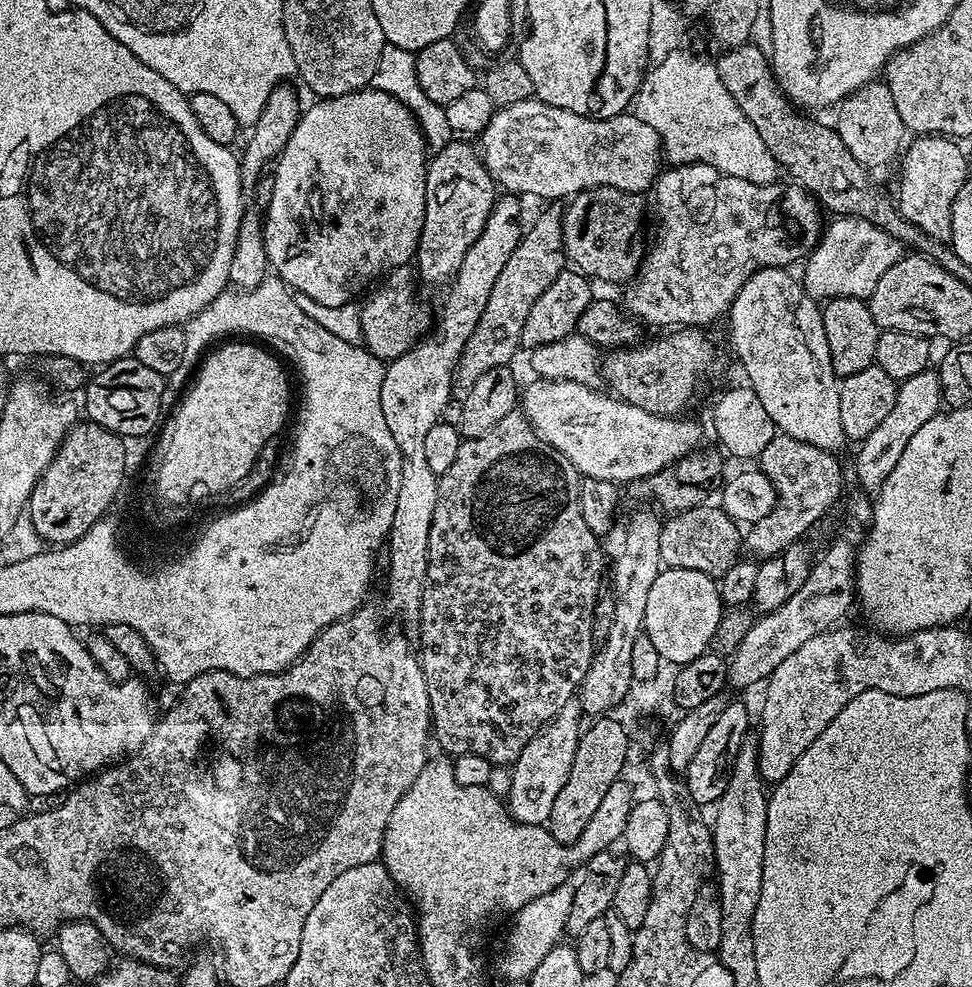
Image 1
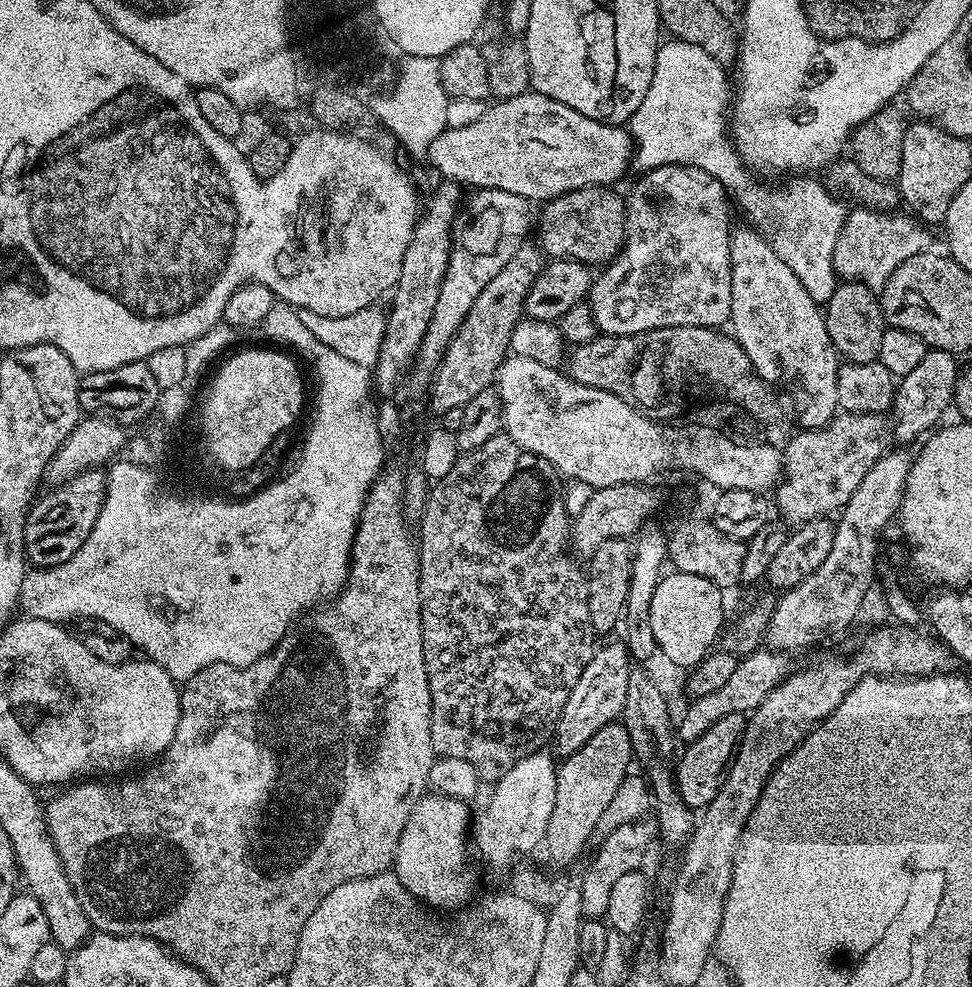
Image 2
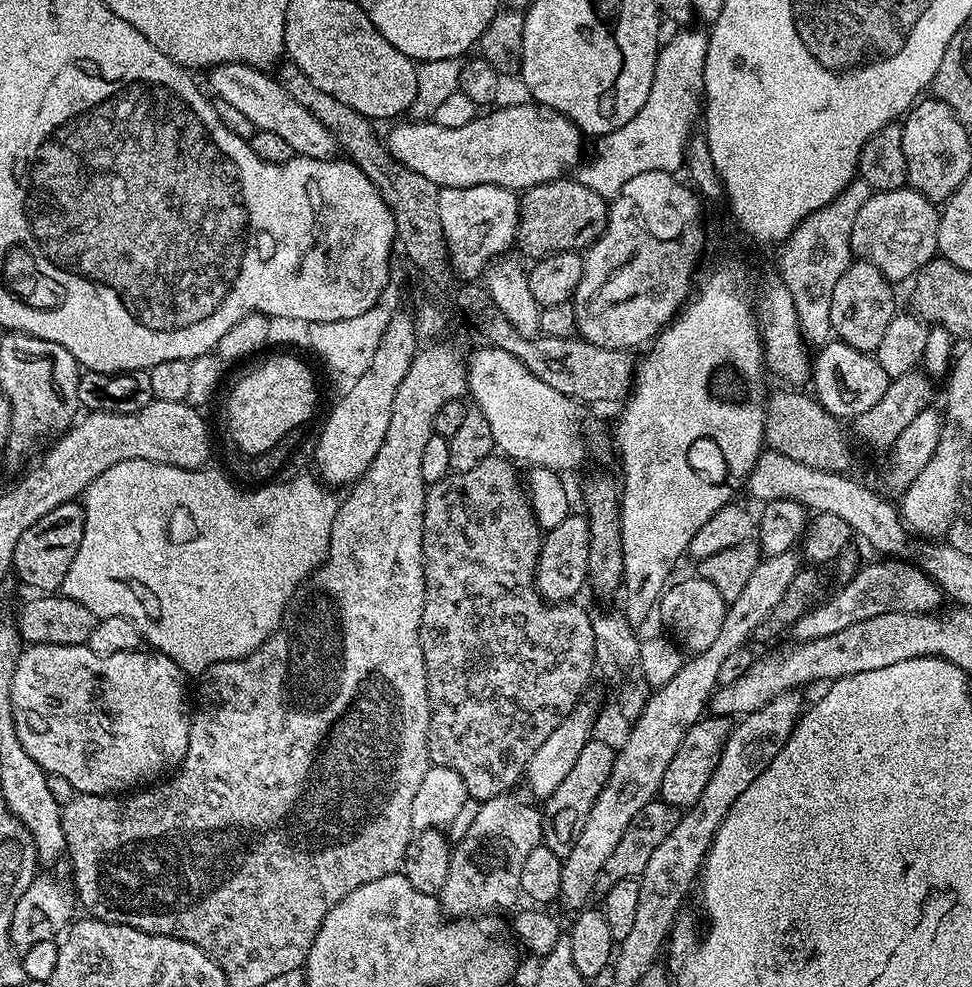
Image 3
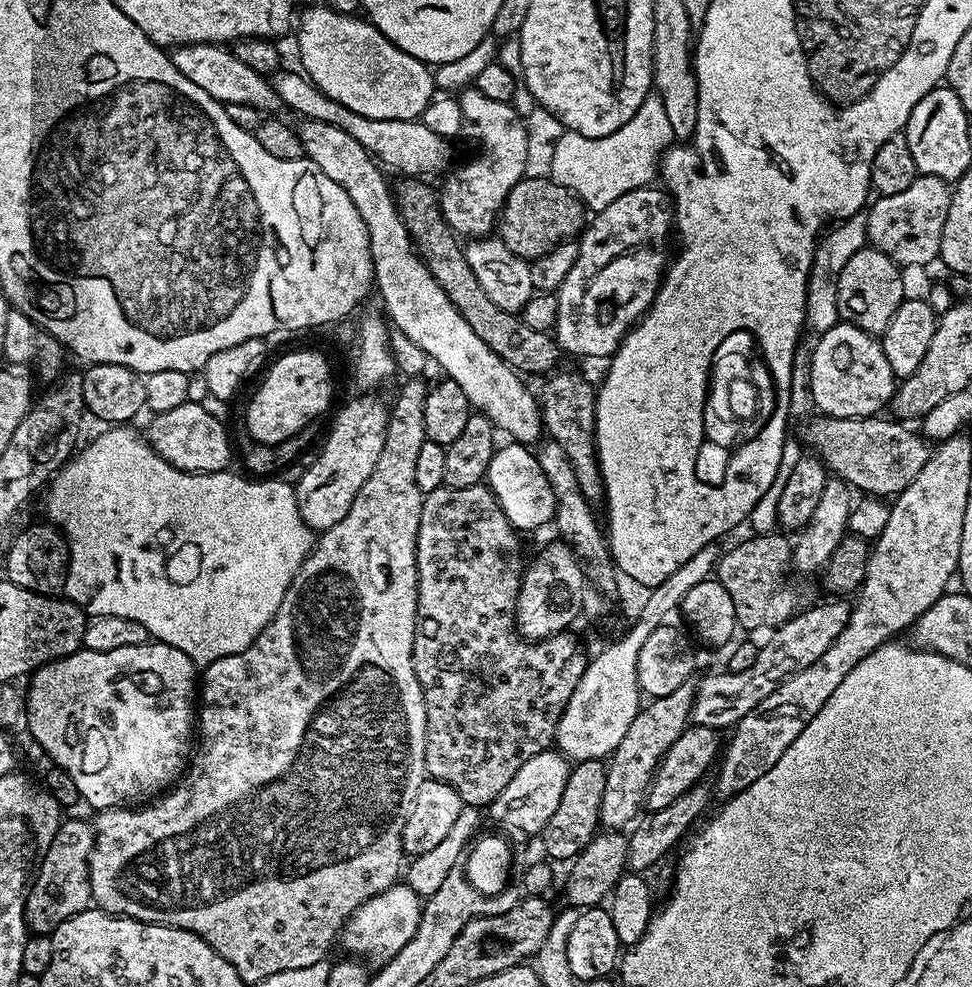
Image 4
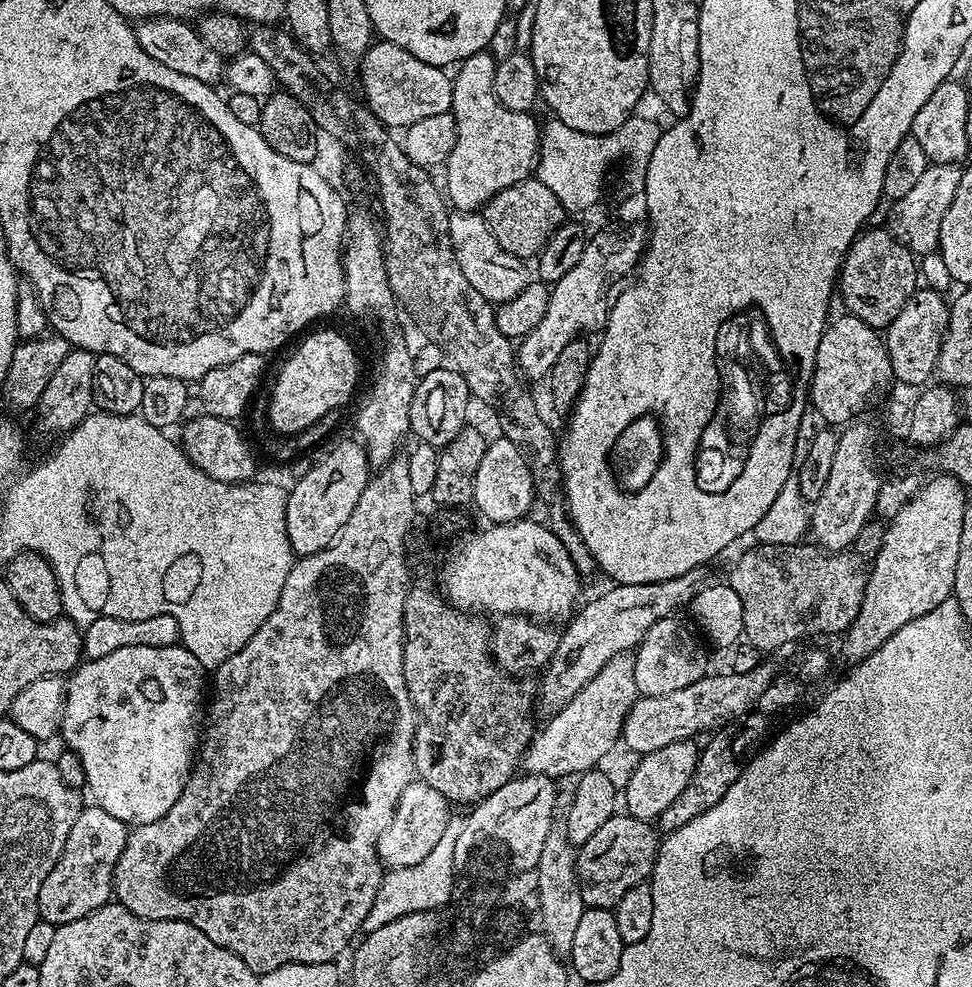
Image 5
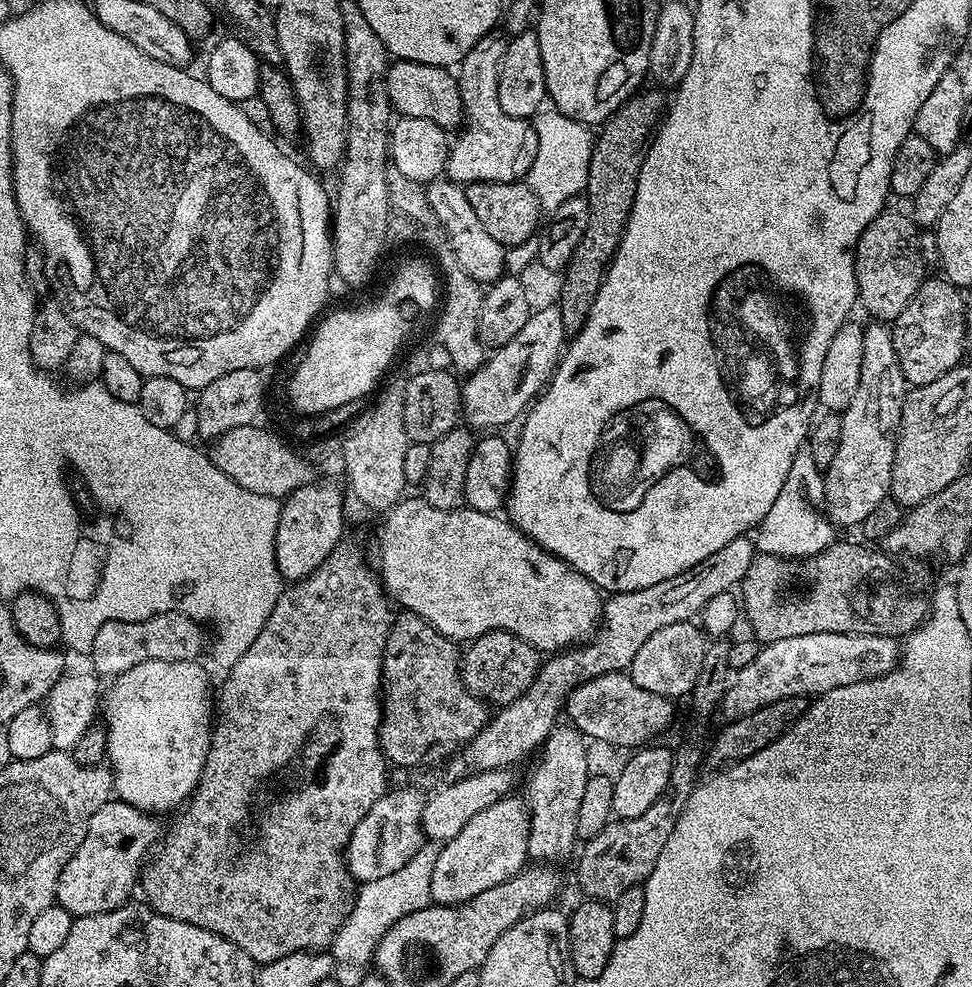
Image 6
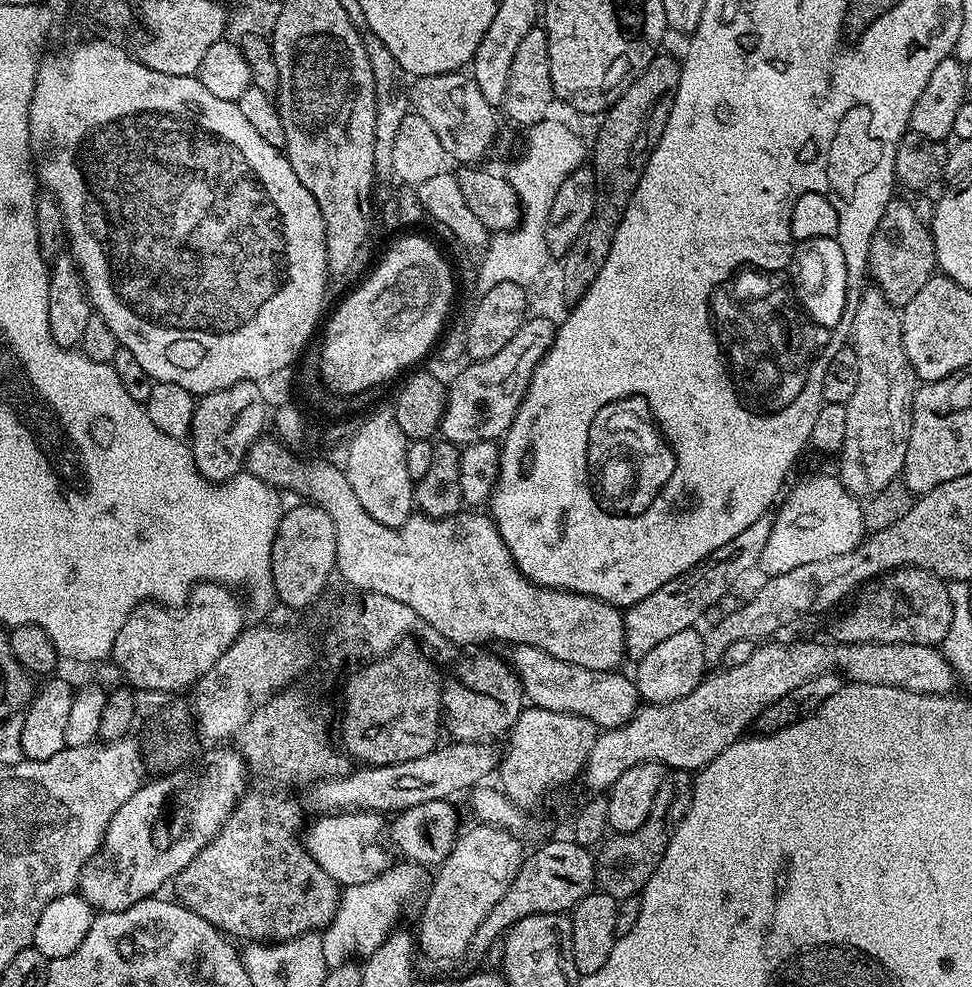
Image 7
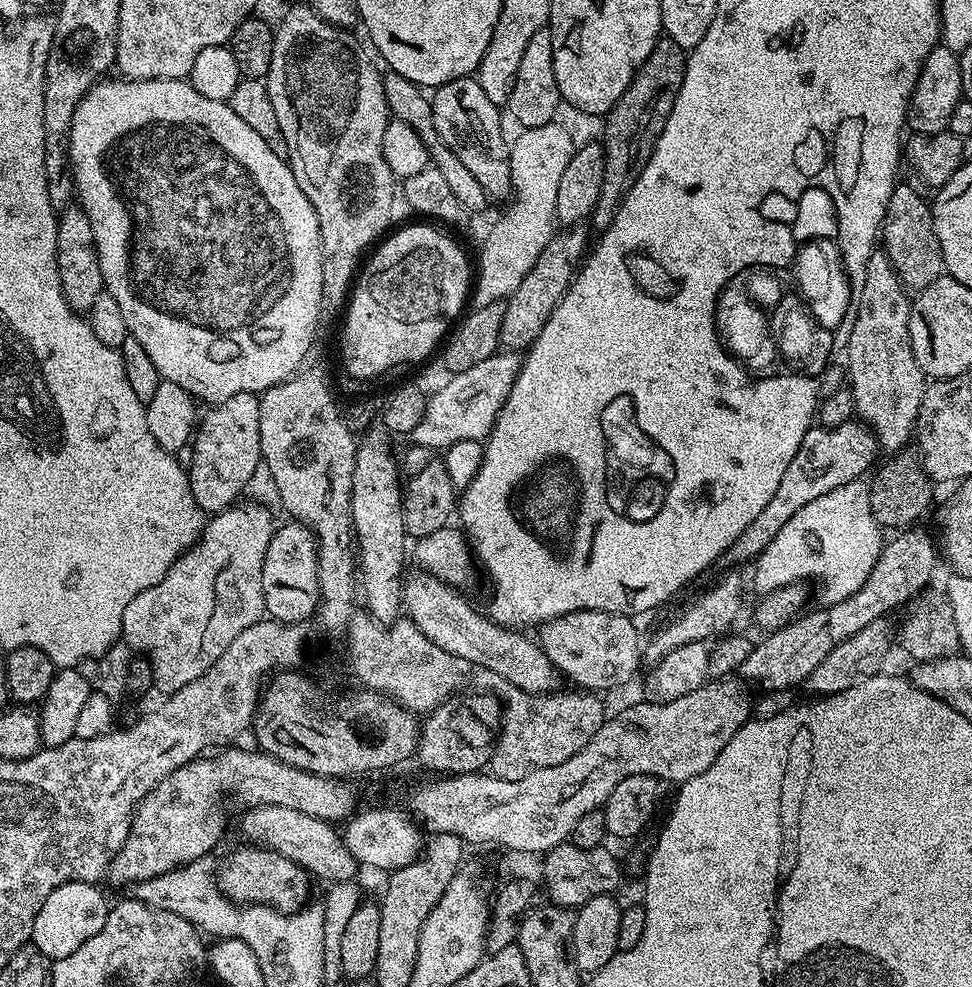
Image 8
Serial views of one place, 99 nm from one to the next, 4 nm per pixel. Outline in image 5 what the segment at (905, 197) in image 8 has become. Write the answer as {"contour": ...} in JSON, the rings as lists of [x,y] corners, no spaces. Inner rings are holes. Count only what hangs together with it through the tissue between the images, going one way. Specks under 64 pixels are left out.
{"contour":[[[887,227],[871,228],[861,231],[844,255],[838,277],[838,296],[848,307],[845,308],[847,315],[862,318],[871,328],[887,330],[890,322],[898,318],[898,310],[906,306],[906,298],[917,287],[917,261],[914,253],[894,239]]]}

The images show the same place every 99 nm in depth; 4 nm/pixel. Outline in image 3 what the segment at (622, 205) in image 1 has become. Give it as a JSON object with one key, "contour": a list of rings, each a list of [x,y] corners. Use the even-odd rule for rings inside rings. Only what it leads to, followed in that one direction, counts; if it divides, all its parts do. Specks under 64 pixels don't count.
{"contour":[[[574,178],[551,180],[527,189],[519,202],[515,247],[531,258],[586,250],[604,233],[608,221],[609,201]]]}

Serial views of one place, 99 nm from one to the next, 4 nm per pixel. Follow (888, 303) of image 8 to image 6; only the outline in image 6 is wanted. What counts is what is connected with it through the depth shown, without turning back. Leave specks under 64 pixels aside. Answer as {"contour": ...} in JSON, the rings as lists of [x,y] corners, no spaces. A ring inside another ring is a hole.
{"contour":[[[884,322],[869,325],[864,328],[862,338],[862,378],[858,378],[858,390],[854,390],[850,406],[840,416],[842,442],[838,442],[838,454],[834,454],[834,462],[824,472],[823,507],[833,525],[841,524],[844,528],[863,525],[877,506],[889,499],[896,437],[906,395],[906,381],[902,366],[898,366],[898,354],[894,354],[891,327]]]}

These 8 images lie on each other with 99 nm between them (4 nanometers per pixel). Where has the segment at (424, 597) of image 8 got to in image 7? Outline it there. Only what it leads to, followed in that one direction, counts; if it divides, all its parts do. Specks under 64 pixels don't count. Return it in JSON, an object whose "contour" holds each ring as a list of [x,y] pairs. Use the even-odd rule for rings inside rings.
{"contour":[[[518,644],[509,652],[512,653],[506,656],[507,663],[519,678],[529,705],[581,716],[594,722],[600,730],[621,728],[638,711],[635,683],[629,677],[627,680],[623,671],[586,670],[582,666],[562,662],[562,658],[554,658],[546,654],[546,650],[538,650],[538,646]]]}

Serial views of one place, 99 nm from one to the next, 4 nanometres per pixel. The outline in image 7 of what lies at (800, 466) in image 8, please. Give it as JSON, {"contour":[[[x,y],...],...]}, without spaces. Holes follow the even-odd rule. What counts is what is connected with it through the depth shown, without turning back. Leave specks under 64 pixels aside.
{"contour":[[[771,515],[758,518],[738,538],[730,538],[726,546],[718,546],[714,554],[710,554],[703,562],[678,578],[666,582],[666,586],[658,586],[654,594],[646,594],[642,602],[631,604],[623,613],[624,647],[627,655],[639,658],[650,654],[658,642],[671,638],[673,634],[693,627],[696,619],[707,608],[712,608],[751,568],[755,569],[762,558],[762,550],[766,550],[766,542],[770,539],[773,517]]]}

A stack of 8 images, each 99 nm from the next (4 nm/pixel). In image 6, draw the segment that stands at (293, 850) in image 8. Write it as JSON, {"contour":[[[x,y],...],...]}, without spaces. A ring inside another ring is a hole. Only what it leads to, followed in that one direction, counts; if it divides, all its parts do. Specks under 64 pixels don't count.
{"contour":[[[400,788],[385,792],[374,806],[358,822],[358,826],[352,831],[348,839],[346,859],[348,862],[348,873],[357,882],[382,878],[386,874],[394,874],[394,870],[402,870],[414,854],[423,848],[426,843],[424,834],[424,813],[425,797],[419,796],[412,788]]]}

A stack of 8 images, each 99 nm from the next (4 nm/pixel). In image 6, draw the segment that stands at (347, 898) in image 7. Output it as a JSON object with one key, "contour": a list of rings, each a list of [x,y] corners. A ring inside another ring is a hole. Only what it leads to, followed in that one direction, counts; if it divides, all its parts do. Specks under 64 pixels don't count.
{"contour":[[[425,843],[418,854],[414,854],[414,858],[402,866],[402,870],[394,870],[394,874],[366,880],[359,885],[348,917],[342,922],[330,945],[330,955],[337,965],[353,964],[356,968],[363,964],[371,965],[378,950],[378,942],[382,942],[386,932],[406,914],[427,908],[433,903],[430,878],[434,878],[437,851],[435,843]]]}

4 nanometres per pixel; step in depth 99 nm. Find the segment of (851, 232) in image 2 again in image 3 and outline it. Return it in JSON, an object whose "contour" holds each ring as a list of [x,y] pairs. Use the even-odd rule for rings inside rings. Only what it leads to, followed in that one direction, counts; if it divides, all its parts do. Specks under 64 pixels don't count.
{"contour":[[[911,186],[873,192],[866,206],[858,210],[858,219],[850,234],[852,251],[859,259],[878,266],[887,280],[911,281],[920,269],[937,259],[940,213],[941,209],[933,201]]]}

